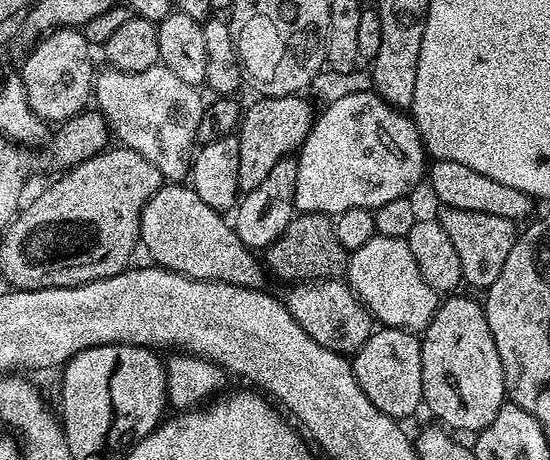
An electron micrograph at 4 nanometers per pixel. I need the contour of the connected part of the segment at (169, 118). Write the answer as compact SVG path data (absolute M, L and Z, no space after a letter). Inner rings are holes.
M158 64L147 68L147 72L105 68L93 79L91 98L95 106L97 102L96 109L109 123L112 137L120 145L139 152L143 160L151 160L166 183L181 184L190 177L191 151L197 142L197 125L207 109L201 92L198 87L179 80L170 68Z

